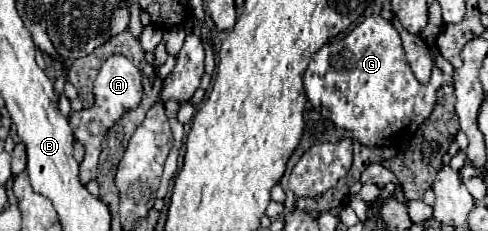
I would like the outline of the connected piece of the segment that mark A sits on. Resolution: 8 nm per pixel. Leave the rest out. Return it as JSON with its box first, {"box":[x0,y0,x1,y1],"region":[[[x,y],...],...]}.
{"box":[70,55,142,185],"region":[[[112,55],[106,59],[102,65],[96,81],[94,81],[94,97],[96,103],[92,109],[82,109],[82,111],[72,111],[70,113],[70,127],[74,131],[74,137],[84,143],[86,147],[86,157],[80,165],[80,183],[88,185],[92,179],[96,179],[96,169],[98,169],[98,155],[102,151],[102,139],[106,137],[108,129],[130,109],[138,107],[142,99],[142,75],[134,67],[132,61],[128,61],[124,55]]]}

